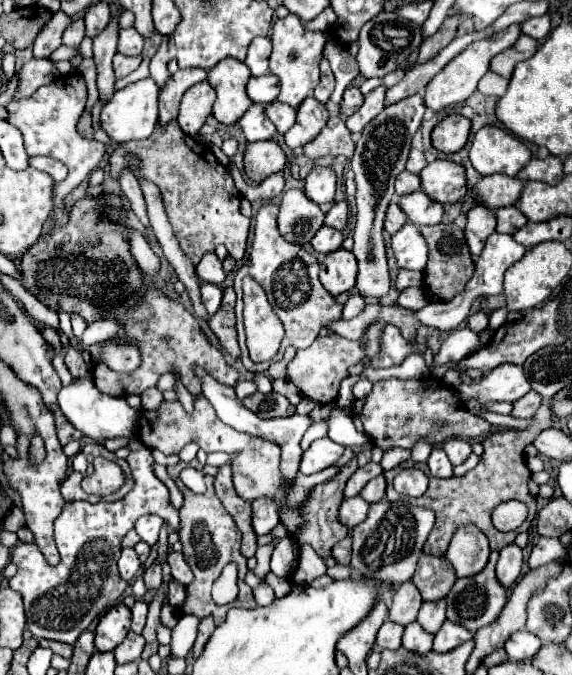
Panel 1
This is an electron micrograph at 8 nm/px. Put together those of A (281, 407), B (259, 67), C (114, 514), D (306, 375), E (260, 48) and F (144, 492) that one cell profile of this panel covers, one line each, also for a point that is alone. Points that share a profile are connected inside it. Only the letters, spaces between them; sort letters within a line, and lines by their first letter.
A
B E
C F
D

